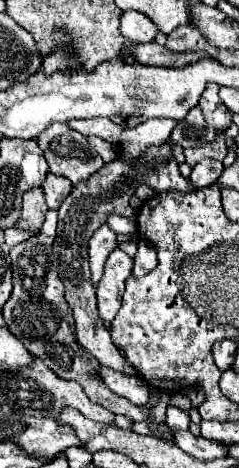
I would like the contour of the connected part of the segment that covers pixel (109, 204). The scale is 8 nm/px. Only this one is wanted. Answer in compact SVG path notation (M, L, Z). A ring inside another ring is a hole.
M169 144L161 148L147 150L137 162L121 162L113 160L103 170L93 174L91 178L79 182L73 186L71 194L63 200L59 208L59 226L57 226L57 238L53 242L53 266L57 266L59 278L65 284L65 300L73 310L75 318L75 336L83 348L87 348L103 366L109 366L123 374L137 374L133 366L127 364L127 360L119 354L115 344L111 342L111 334L105 328L103 320L97 312L95 302L95 288L91 284L91 272L89 272L89 260L87 260L87 242L93 236L93 232L105 224L107 216L119 214L125 218L134 218L137 211L130 207L129 198L133 196L135 188L147 184L155 192L191 192L197 190L187 178L179 174L177 162L171 156Z

